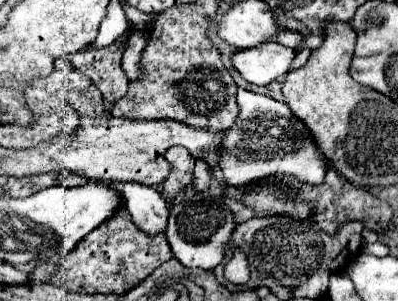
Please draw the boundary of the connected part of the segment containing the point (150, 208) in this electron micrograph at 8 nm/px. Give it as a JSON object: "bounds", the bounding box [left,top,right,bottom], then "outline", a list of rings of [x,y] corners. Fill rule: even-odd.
{"bounds":[123,183,167,235],"outline":[[[123,183],[125,207],[133,223],[147,235],[163,233],[167,227],[167,201],[157,193],[155,187],[145,187],[139,183]]]}

